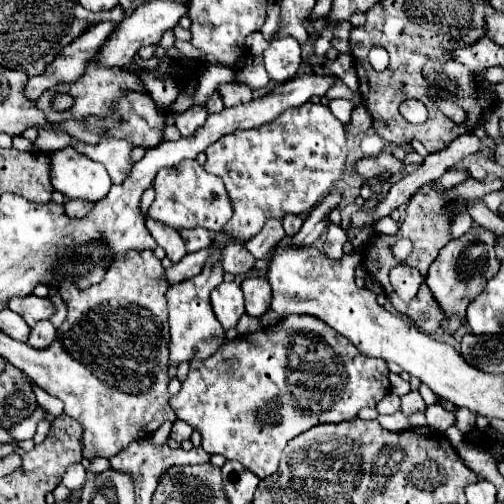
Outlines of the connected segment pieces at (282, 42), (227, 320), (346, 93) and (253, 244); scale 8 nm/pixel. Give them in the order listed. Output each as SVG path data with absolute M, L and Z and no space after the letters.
M292 36L276 38L264 50L264 64L270 80L288 82L298 74L300 68L300 44Z
M222 282L212 292L212 308L224 330L236 326L240 316L244 314L244 296L242 288L236 282Z
M338 79L334 86L328 90L326 97L329 100L335 98L348 98L348 100L355 104L355 107L359 106L359 104L362 102L359 93L356 94L356 92L349 89L340 79Z
M272 218L264 224L264 228L252 238L248 240L246 248L256 256L256 260L266 258L268 252L284 238L284 228L282 228L282 218Z

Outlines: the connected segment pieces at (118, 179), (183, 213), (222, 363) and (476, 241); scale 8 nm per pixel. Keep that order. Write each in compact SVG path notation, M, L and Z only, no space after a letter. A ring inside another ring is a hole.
M102 136L100 142L96 144L84 144L84 142L74 142L72 144L80 154L88 156L94 162L104 164L108 170L112 184L122 184L132 170L132 144L122 138L112 138L112 136Z
M184 160L178 166L160 170L154 180L156 200L148 208L146 216L168 224L170 228L196 228L202 226L210 232L222 232L224 224L232 218L232 202L220 178L210 176L196 160Z
M286 316L282 318L276 326L270 326L270 328L262 328L262 330L256 330L252 334L244 334L244 336L238 336L230 342L226 342L224 346L220 346L208 360L192 360L190 362L190 372L188 372L188 378L182 382L182 388L176 396L170 398L170 406L172 410L176 412L176 416L184 422L188 422L194 430L198 430L202 434L202 448L208 452L208 454L222 454L226 460L236 460L240 462L244 468L248 468L250 472L254 472L258 478L266 478L270 476L272 472L276 472L278 464L280 464L280 456L282 456L282 450L286 448L286 444L296 438L298 434L306 432L308 428L316 426L316 424L324 424L324 422L330 422L330 424L338 424L342 420L352 420L358 416L360 408L364 406L370 406L374 408L386 394L390 392L390 382L388 382L388 368L386 368L386 362L384 360L378 360L378 358L368 358L368 356L362 356L356 346L350 344L350 340L346 340L344 336L340 336L334 328L330 328L328 324L324 324L322 320L314 318L314 316Z
M474 226L462 238L450 240L440 250L440 256L436 258L436 262L428 270L426 284L428 284L430 292L434 294L438 306L442 308L442 312L448 318L450 316L464 318L468 304L486 288L486 282L492 276L496 276L498 270L500 270L500 260L494 252L494 234L480 228L480 226Z

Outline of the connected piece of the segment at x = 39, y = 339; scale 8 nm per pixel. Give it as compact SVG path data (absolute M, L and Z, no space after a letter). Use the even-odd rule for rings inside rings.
M40 320L40 324L36 324L32 330L30 330L30 338L28 338L28 344L32 348L46 348L52 344L52 340L56 338L56 328L50 320Z

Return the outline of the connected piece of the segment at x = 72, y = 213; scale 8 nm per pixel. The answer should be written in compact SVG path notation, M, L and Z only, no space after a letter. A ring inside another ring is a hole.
M68 200L64 204L64 210L66 210L68 218L80 218L80 216L86 216L92 210L92 206L94 204L88 204L84 200Z

